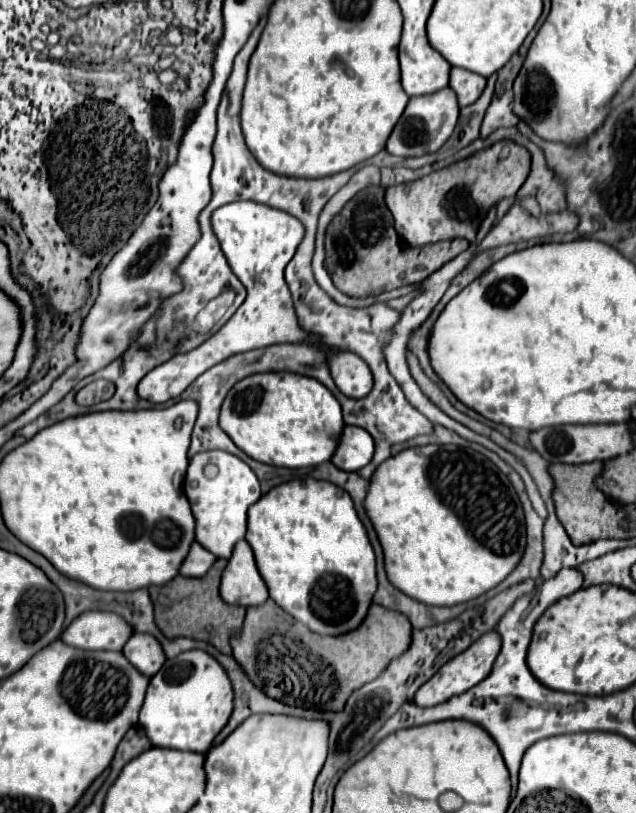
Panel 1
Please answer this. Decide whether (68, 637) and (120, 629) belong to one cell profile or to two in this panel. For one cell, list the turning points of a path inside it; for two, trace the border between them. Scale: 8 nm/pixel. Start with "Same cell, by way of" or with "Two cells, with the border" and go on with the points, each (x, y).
Same cell, by way of (99, 621)

